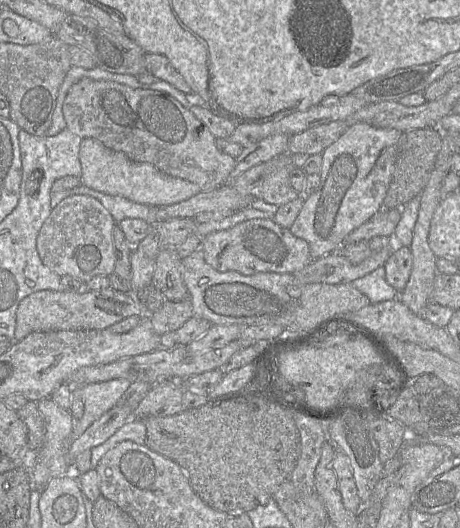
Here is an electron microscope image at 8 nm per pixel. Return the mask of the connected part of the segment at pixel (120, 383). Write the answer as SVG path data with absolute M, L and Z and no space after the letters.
M125 378L82 385L84 414L75 421L71 442L81 436L104 413L113 408L130 385L131 382Z

